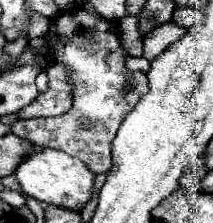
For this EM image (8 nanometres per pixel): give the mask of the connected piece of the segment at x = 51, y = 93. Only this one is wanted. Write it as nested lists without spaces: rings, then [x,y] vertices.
[[[51,66],[49,72],[49,88],[41,92],[27,108],[17,112],[19,118],[39,118],[39,116],[59,116],[71,108],[71,86],[65,82],[63,66]]]

